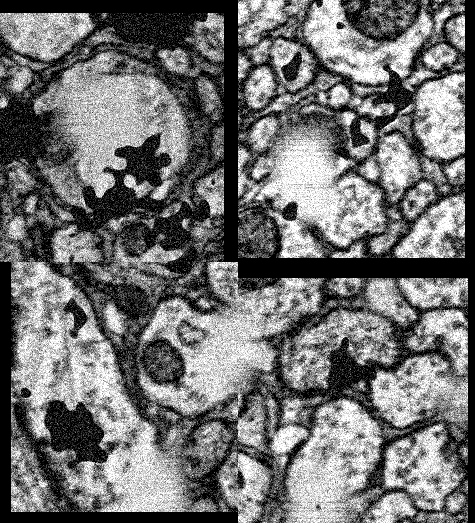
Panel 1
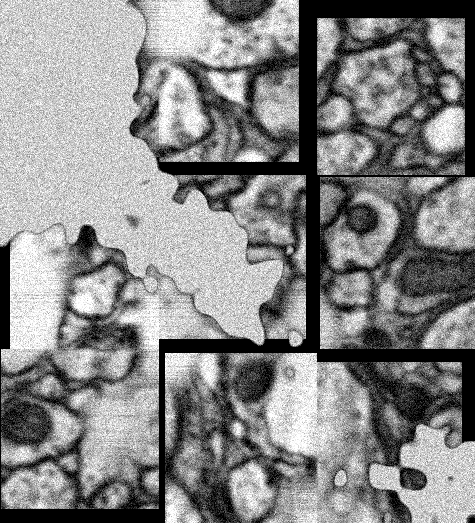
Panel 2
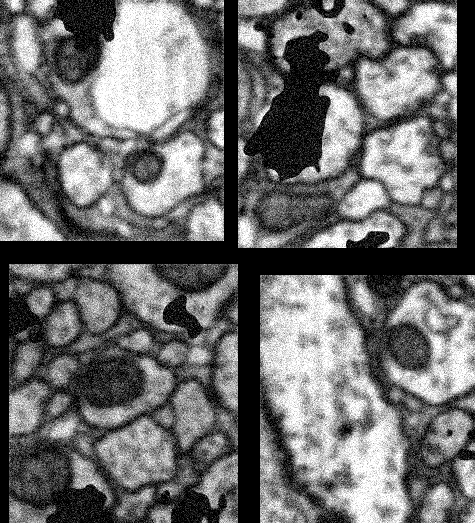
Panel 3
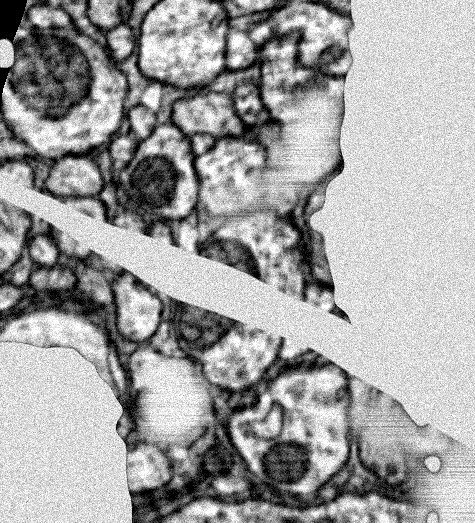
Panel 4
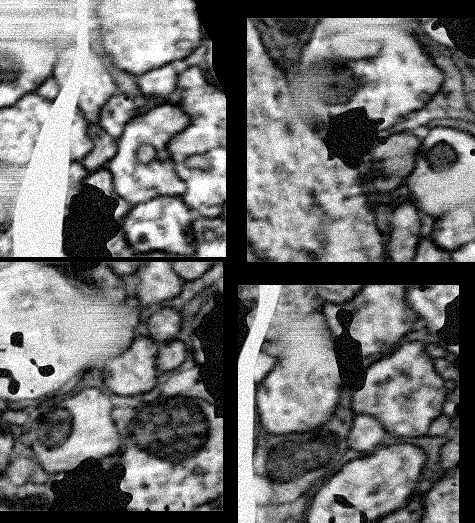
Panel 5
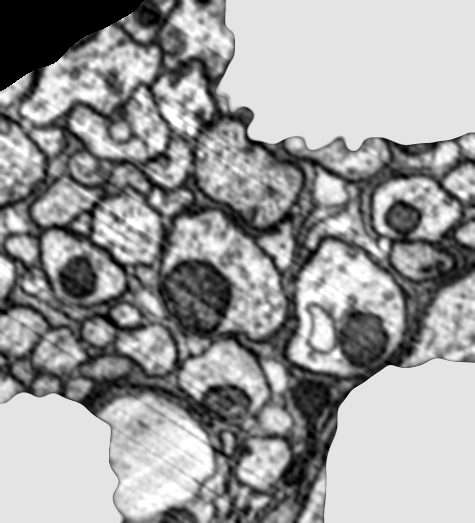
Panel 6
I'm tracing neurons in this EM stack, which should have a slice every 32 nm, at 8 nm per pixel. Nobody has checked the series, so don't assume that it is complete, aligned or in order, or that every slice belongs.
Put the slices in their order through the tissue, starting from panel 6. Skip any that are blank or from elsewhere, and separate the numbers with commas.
6, 5, 2, 4, 3, 1

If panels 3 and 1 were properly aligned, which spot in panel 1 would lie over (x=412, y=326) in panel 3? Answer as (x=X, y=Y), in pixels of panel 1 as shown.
(x=165, y=341)

